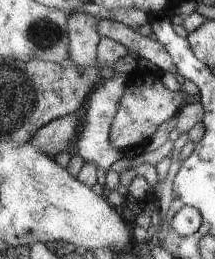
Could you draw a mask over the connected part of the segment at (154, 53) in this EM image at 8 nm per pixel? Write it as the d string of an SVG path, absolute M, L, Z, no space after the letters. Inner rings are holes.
M100 19L98 32L101 38L106 37L123 44L137 58L146 58L159 68L159 73L176 73L177 68L173 58L165 46L158 40L141 35L138 31L112 19Z

